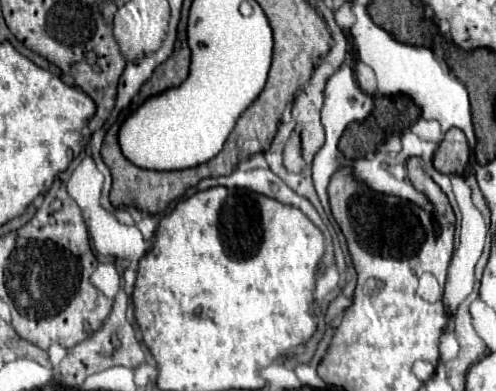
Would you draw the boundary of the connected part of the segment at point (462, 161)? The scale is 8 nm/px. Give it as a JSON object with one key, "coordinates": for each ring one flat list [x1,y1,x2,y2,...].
{"coordinates":[[451,128,443,142,439,144,439,150,435,152,433,164,443,174,463,174,469,162,469,144,465,134,459,128]]}

